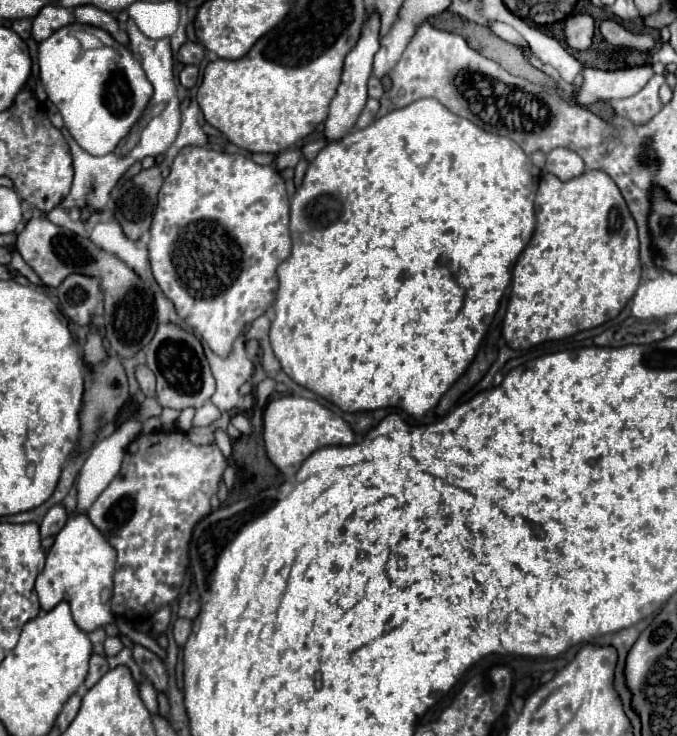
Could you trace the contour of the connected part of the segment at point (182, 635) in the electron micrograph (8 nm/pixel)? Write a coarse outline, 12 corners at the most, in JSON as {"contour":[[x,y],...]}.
{"contour":[[178,618],[174,622],[174,640],[184,646],[192,620]]}

